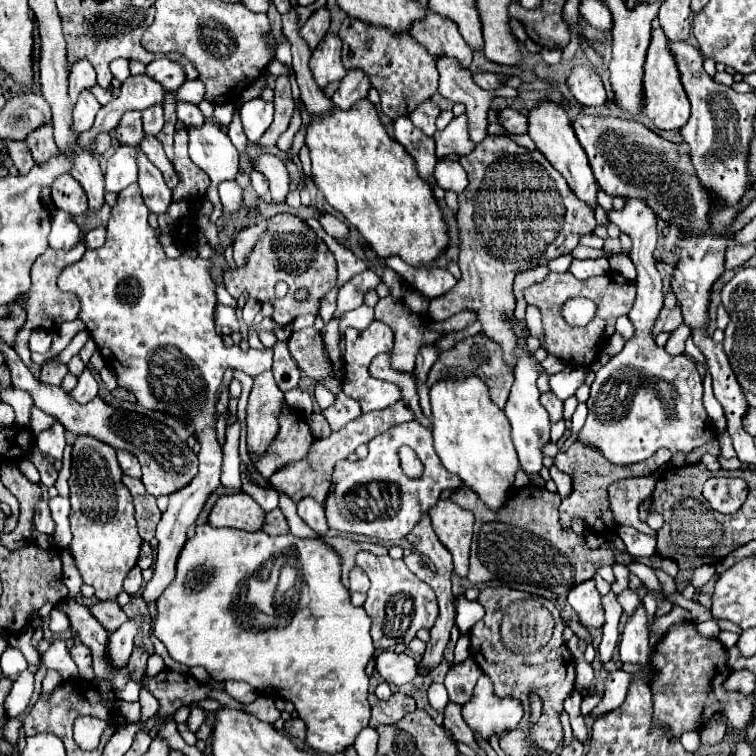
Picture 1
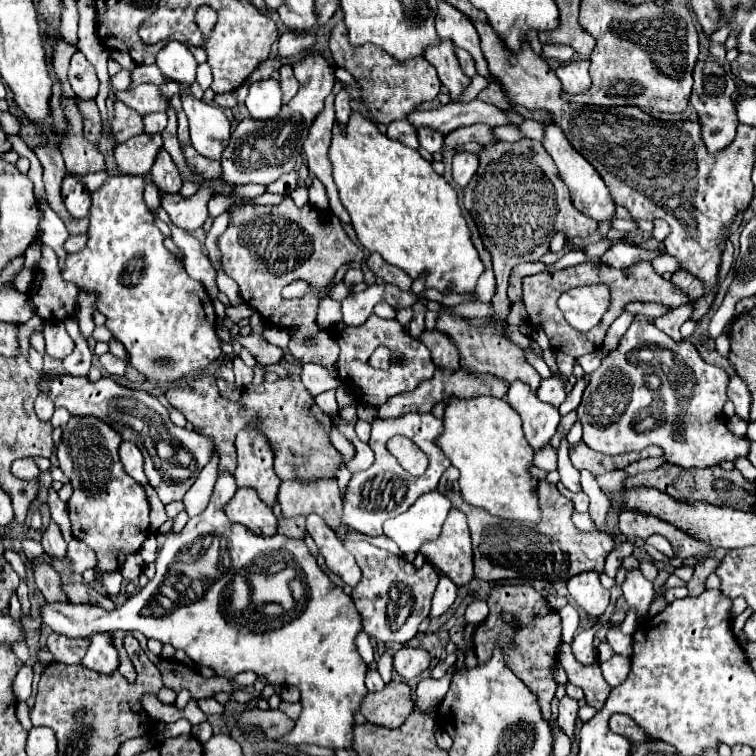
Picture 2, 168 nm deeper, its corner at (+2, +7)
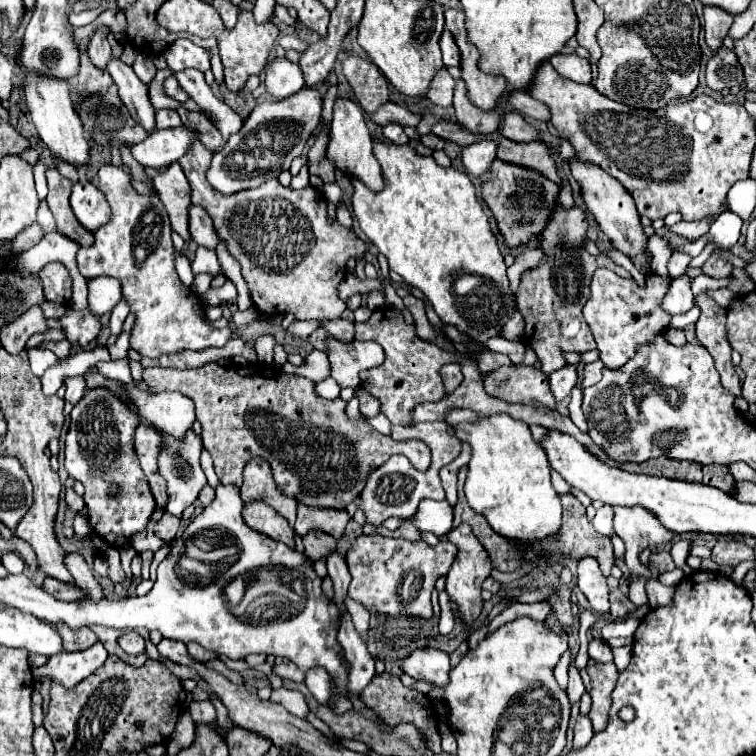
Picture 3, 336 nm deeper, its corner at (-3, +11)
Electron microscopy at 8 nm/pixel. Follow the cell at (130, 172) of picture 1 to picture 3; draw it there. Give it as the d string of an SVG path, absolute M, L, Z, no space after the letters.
M185 125L175 129L155 129L155 133L141 145L135 145L131 153L145 169L165 169L173 161L179 161L195 141L199 141L199 133Z

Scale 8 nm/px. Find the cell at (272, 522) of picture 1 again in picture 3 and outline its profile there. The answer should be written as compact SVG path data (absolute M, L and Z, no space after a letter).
M309 533L307 537L303 537L303 547L305 555L315 563L323 557L329 557L337 549L337 541L327 533Z

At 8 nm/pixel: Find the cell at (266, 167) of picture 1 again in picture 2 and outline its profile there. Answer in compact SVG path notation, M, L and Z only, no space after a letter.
M308 51L306 57L302 61L292 63L292 67L300 83L298 95L294 95L292 101L284 105L280 115L276 115L274 119L256 121L248 117L236 127L222 159L222 177L226 181L234 185L244 185L244 183L268 185L276 181L280 175L296 169L302 157L302 143L304 143L304 137L308 135L308 125L312 123L316 113L320 113L320 109L324 107L326 95L332 93L332 87L336 81L334 77L336 65L332 65L322 53Z

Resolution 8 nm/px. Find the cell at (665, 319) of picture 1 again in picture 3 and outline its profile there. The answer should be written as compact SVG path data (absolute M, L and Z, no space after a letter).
M713 253L707 259L707 263L703 265L703 273L709 275L709 277L713 277L713 279L725 279L725 277L731 275L731 271L733 271L733 265L729 261L721 259L719 253Z

